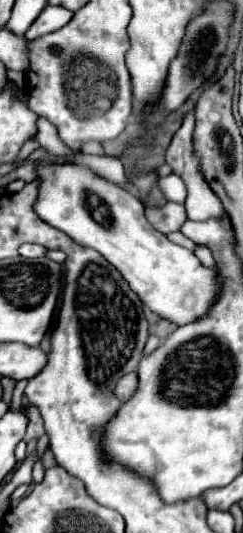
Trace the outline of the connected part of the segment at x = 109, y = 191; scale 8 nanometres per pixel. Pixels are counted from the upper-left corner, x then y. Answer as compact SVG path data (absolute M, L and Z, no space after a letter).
M67 163L67 165L37 165L37 201L33 205L35 213L45 221L51 223L51 227L61 229L71 239L75 239L79 245L89 245L91 249L99 251L113 267L119 269L123 279L131 285L133 291L137 291L139 299L159 317L175 323L185 325L201 315L205 315L213 303L215 297L215 269L203 267L193 251L175 245L167 239L165 233L157 231L147 219L143 203L131 195L129 191L121 189L119 185L99 177L95 171L91 171L85 165Z

